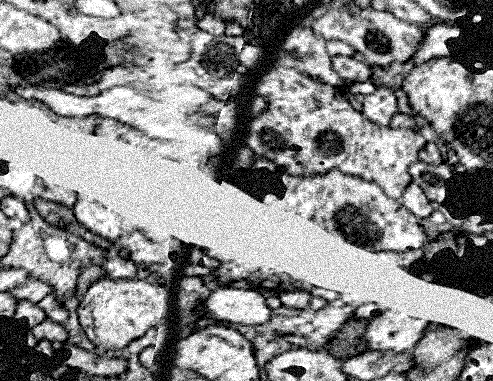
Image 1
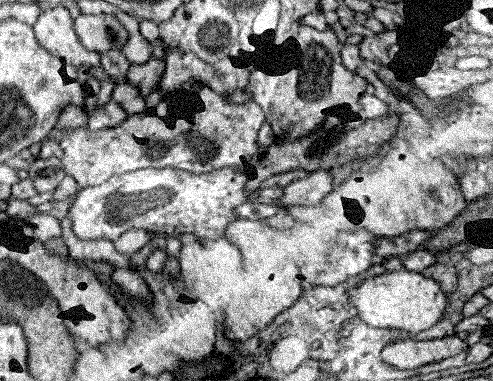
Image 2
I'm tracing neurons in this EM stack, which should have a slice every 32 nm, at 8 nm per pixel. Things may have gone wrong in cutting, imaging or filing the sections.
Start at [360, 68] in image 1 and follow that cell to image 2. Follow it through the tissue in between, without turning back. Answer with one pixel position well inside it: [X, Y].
[148, 79]

